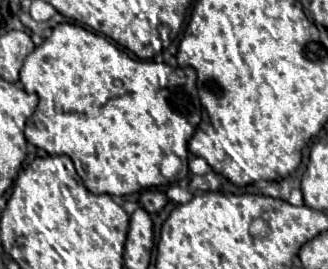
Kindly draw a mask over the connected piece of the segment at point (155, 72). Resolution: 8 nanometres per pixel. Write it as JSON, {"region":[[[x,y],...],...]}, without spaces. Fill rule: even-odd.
{"region":[[[70,22],[54,26],[52,34],[24,60],[20,82],[26,92],[38,94],[40,98],[36,112],[25,125],[26,140],[48,154],[70,156],[78,176],[92,194],[126,196],[168,184],[160,174],[162,158],[172,152],[184,162],[188,156],[188,140],[200,124],[196,72],[191,67],[173,68],[165,63],[134,60],[104,36]]]}

